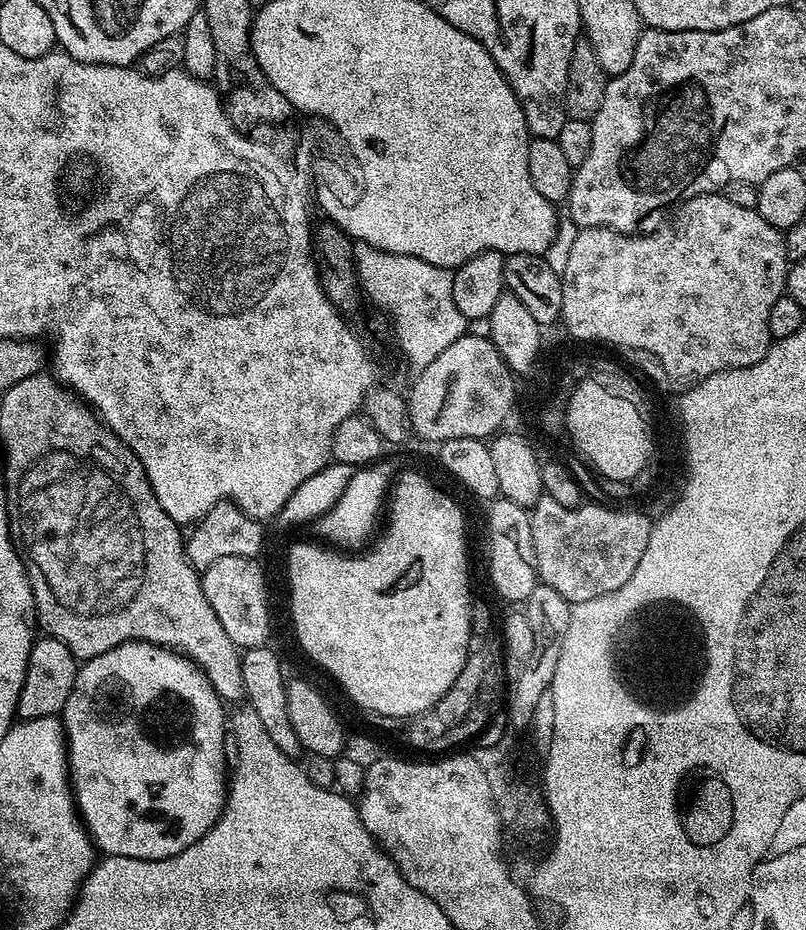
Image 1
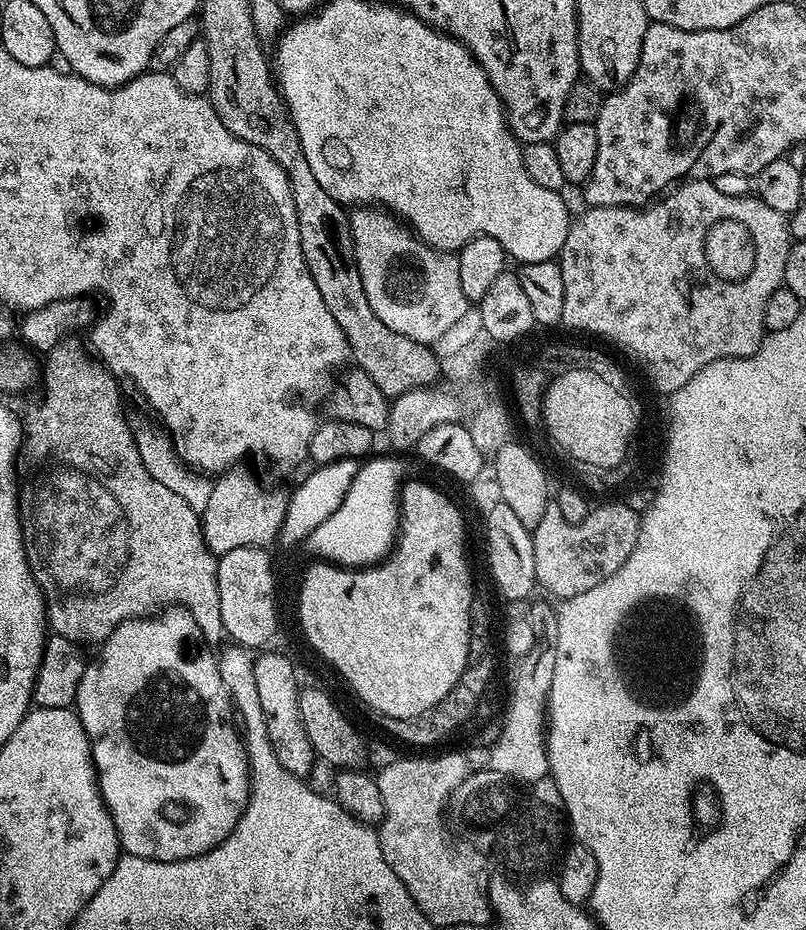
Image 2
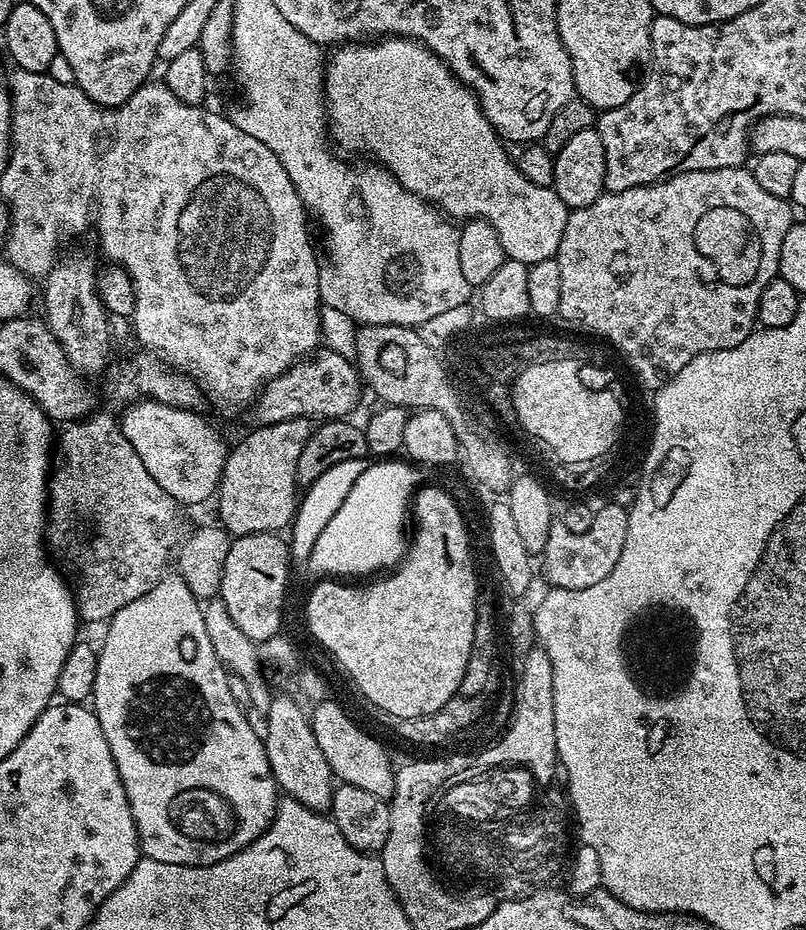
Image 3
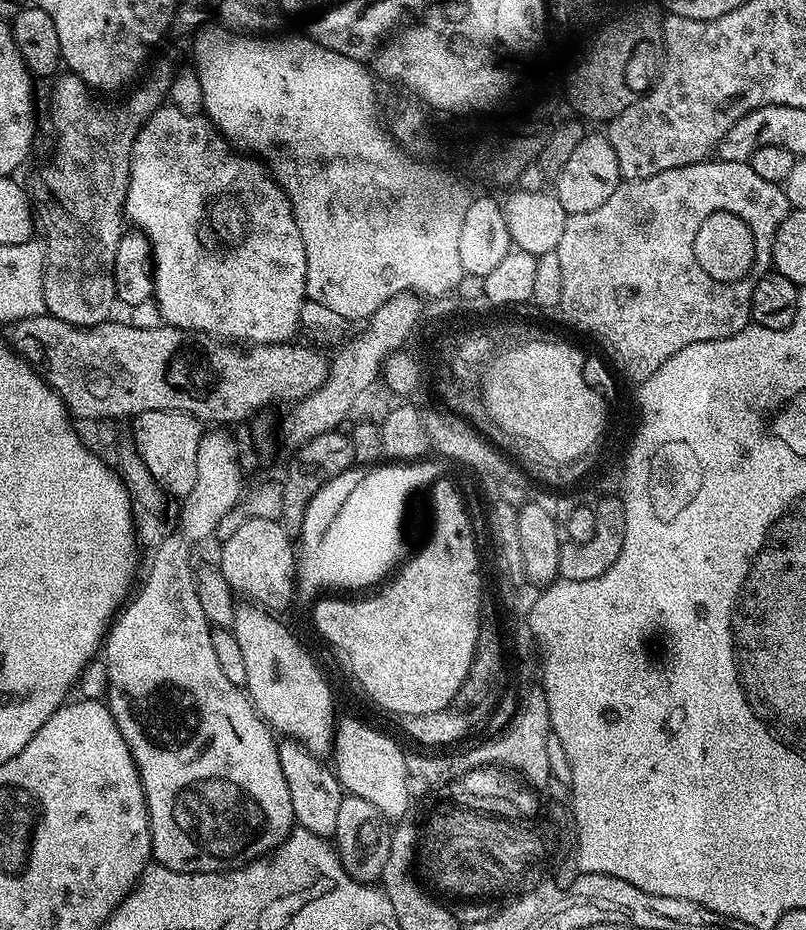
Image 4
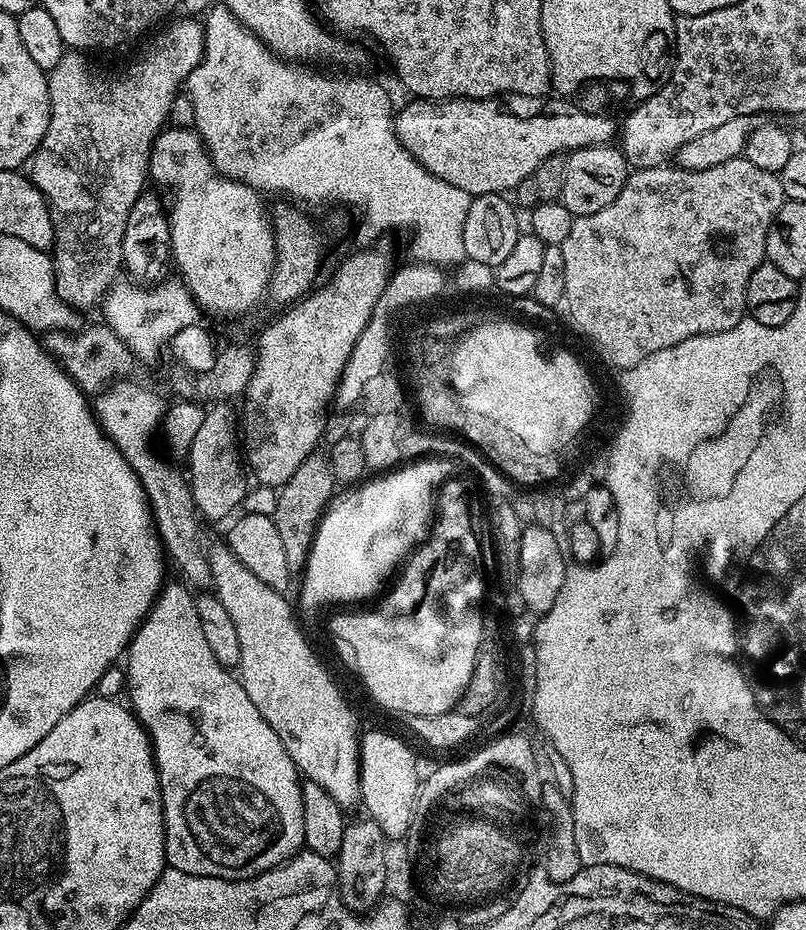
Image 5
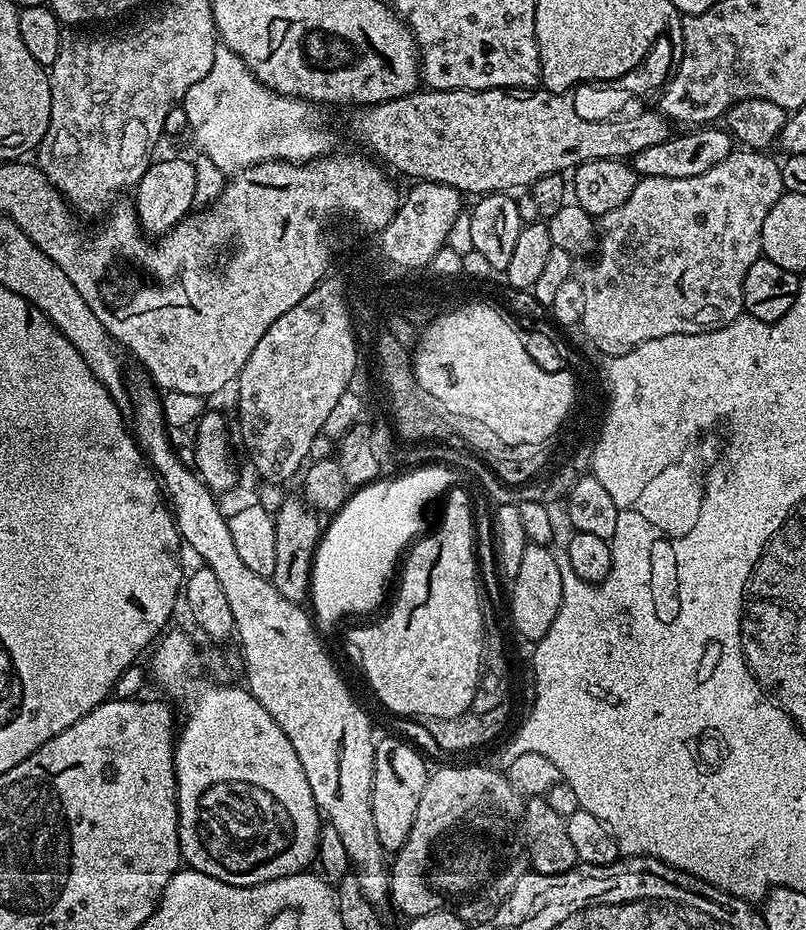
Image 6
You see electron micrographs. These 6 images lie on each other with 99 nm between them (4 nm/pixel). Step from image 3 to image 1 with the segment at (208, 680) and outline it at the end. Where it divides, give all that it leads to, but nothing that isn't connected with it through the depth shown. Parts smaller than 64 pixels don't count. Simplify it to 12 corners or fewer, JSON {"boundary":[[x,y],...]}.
{"boundary":[[141,640],[76,669],[62,723],[104,856],[216,825],[225,705]]}

